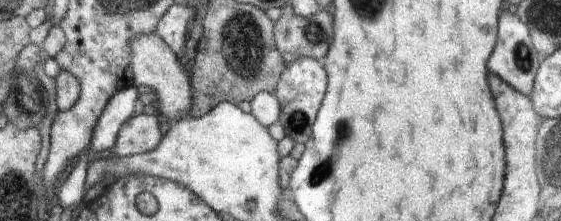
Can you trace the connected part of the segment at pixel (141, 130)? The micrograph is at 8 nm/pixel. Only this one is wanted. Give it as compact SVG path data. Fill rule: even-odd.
M134 115L120 127L112 153L127 157L150 152L156 149L162 137L158 115Z

